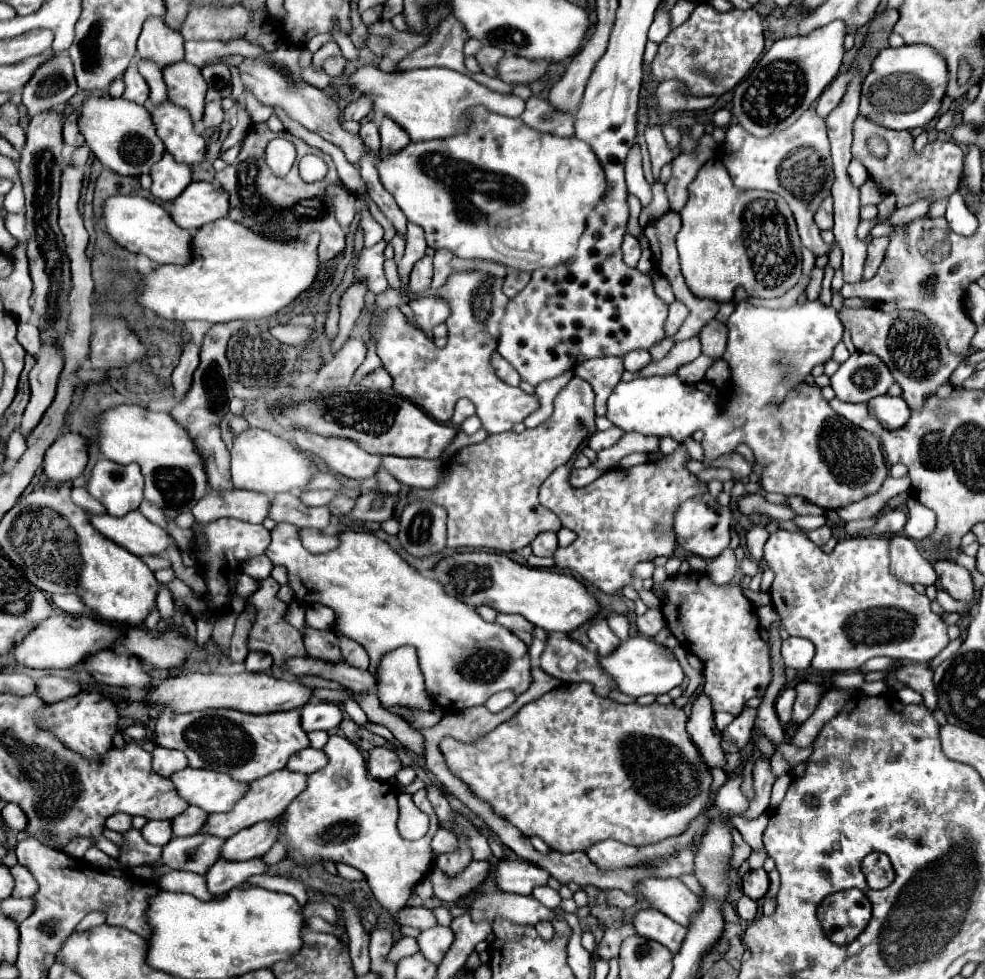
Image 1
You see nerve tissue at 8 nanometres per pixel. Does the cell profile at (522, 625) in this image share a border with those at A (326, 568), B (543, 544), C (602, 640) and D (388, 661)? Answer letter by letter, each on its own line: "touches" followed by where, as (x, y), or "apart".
A: touches (512, 632)
B: apart
C: apart
D: apart

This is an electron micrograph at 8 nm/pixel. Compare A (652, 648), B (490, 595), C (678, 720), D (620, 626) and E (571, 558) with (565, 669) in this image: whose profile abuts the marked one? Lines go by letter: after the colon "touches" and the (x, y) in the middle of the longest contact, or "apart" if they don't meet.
A: touches (613, 680)
B: touches (559, 634)
C: touches (597, 694)
D: apart
E: apart

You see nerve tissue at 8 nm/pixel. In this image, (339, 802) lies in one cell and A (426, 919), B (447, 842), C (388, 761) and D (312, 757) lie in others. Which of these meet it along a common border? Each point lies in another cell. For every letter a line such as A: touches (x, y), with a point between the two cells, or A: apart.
A: touches (399, 912)
B: touches (432, 839)
C: touches (369, 773)
D: touches (323, 766)

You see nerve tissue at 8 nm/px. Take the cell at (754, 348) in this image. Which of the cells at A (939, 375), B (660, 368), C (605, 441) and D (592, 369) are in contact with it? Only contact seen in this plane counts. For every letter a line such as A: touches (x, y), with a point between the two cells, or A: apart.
A: touches (840, 320)
B: touches (648, 375)
C: touches (619, 427)
D: touches (609, 396)

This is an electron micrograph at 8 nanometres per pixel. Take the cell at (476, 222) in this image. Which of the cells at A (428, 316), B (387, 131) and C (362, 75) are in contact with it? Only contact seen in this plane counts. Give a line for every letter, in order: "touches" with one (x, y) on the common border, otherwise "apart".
A: apart
B: touches (395, 152)
C: touches (465, 122)

